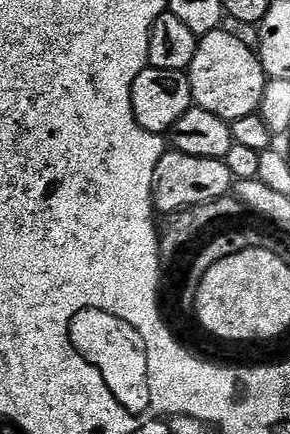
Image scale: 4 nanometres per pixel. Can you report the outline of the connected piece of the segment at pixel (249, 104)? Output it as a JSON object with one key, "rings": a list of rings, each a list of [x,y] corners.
{"rings":[[[220,27],[199,38],[197,55],[193,55],[193,63],[186,70],[186,75],[191,84],[192,102],[230,123],[245,119],[245,115],[250,113],[258,113],[269,78],[263,72],[256,50],[225,30]]]}

